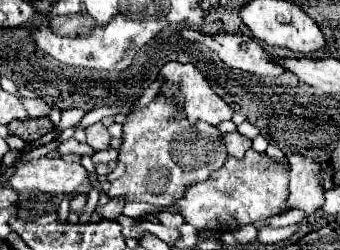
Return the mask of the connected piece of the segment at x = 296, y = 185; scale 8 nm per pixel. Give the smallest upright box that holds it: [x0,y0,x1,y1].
[287,154,323,214]

